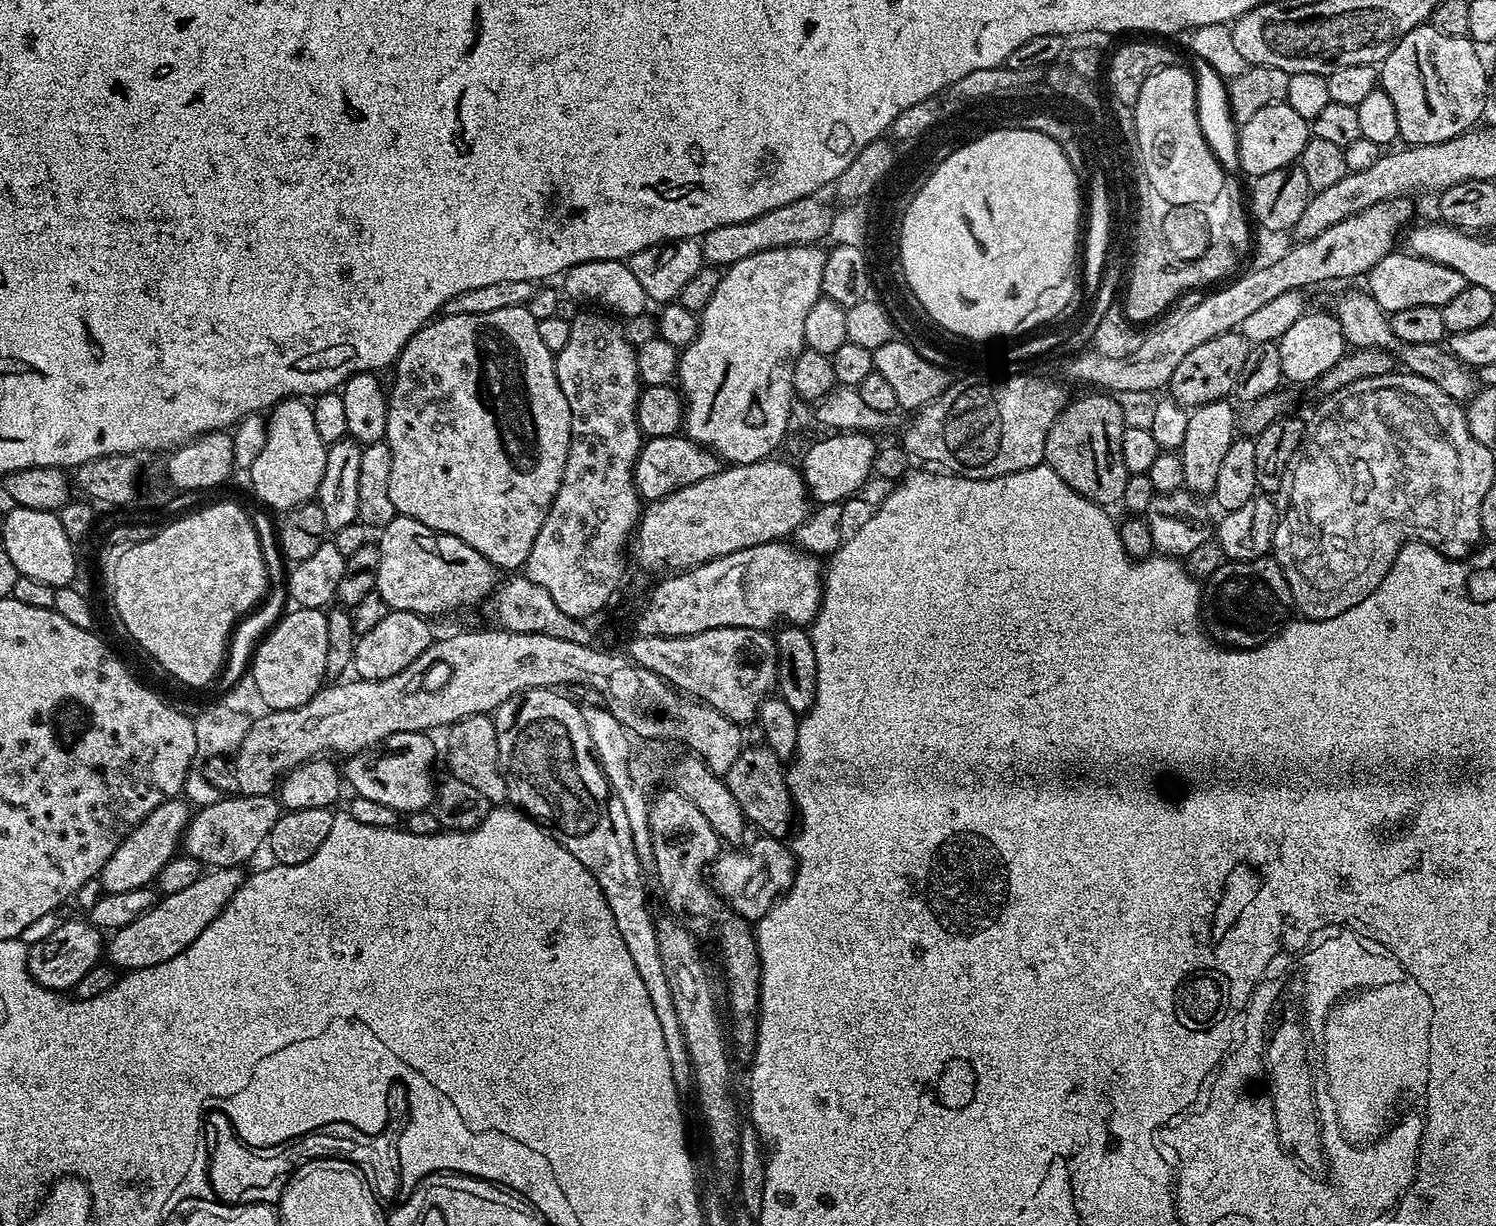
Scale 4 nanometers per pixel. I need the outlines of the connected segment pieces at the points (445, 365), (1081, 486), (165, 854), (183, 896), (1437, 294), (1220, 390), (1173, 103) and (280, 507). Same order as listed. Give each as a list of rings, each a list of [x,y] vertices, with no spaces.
[[[506,306],[506,310],[490,310],[490,314],[441,315],[419,328],[410,342],[406,342],[395,362],[396,378],[392,384],[390,382],[390,391],[387,393],[388,421],[385,437],[390,446],[390,502],[394,502],[397,513],[414,518],[435,532],[450,534],[466,542],[466,546],[474,546],[482,558],[500,570],[523,569],[534,547],[534,538],[538,538],[538,530],[542,530],[542,522],[546,522],[546,514],[550,514],[550,506],[558,494],[572,441],[570,402],[566,402],[566,394],[562,394],[562,386],[558,386],[556,357],[542,343],[536,321],[527,306]]]
[[[1092,394],[1065,404],[1050,426],[1044,443],[1044,463],[1082,498],[1101,506],[1119,505],[1124,498],[1129,472],[1122,460],[1124,408],[1112,394]]]
[[[183,799],[167,800],[146,814],[146,818],[133,832],[123,840],[110,854],[104,869],[100,871],[98,884],[110,894],[123,894],[125,890],[138,890],[149,887],[157,879],[159,872],[177,855],[181,847],[184,832],[190,819],[189,805]]]
[[[243,867],[214,868],[205,871],[196,882],[186,890],[170,893],[157,899],[156,905],[142,918],[134,918],[130,926],[122,926],[117,932],[111,933],[106,944],[106,956],[117,969],[149,968],[158,966],[158,962],[170,962],[174,954],[182,954],[222,914],[222,910],[234,898],[240,885],[246,879]]]
[[[1393,250],[1382,262],[1375,264],[1366,274],[1366,291],[1382,306],[1386,313],[1407,310],[1410,306],[1439,306],[1450,302],[1450,298],[1462,294],[1465,282],[1458,270],[1442,266],[1433,260],[1414,256],[1407,250]]]
[[[1239,330],[1223,332],[1221,336],[1210,338],[1210,342],[1202,342],[1202,346],[1194,346],[1194,350],[1182,358],[1182,363],[1178,370],[1174,370],[1172,380],[1168,383],[1167,391],[1171,399],[1191,410],[1206,402],[1231,397],[1236,391],[1238,374],[1242,374],[1242,365],[1246,363],[1249,347],[1248,340]]]
[[[1169,66],[1152,72],[1142,82],[1138,95],[1138,110],[1136,111],[1136,137],[1140,151],[1142,176],[1148,179],[1148,184],[1165,200],[1169,206],[1177,204],[1197,204],[1198,202],[1215,202],[1225,195],[1224,179],[1226,173],[1218,158],[1210,150],[1206,139],[1202,136],[1199,126],[1195,102],[1195,78],[1186,67]]]
[[[307,399],[281,400],[271,409],[270,415],[266,420],[266,442],[258,458],[254,458],[252,467],[247,469],[246,476],[252,479],[253,494],[265,504],[261,505],[273,513],[283,514],[294,506],[302,506],[317,499],[329,445],[324,444],[318,435],[312,404]]]

